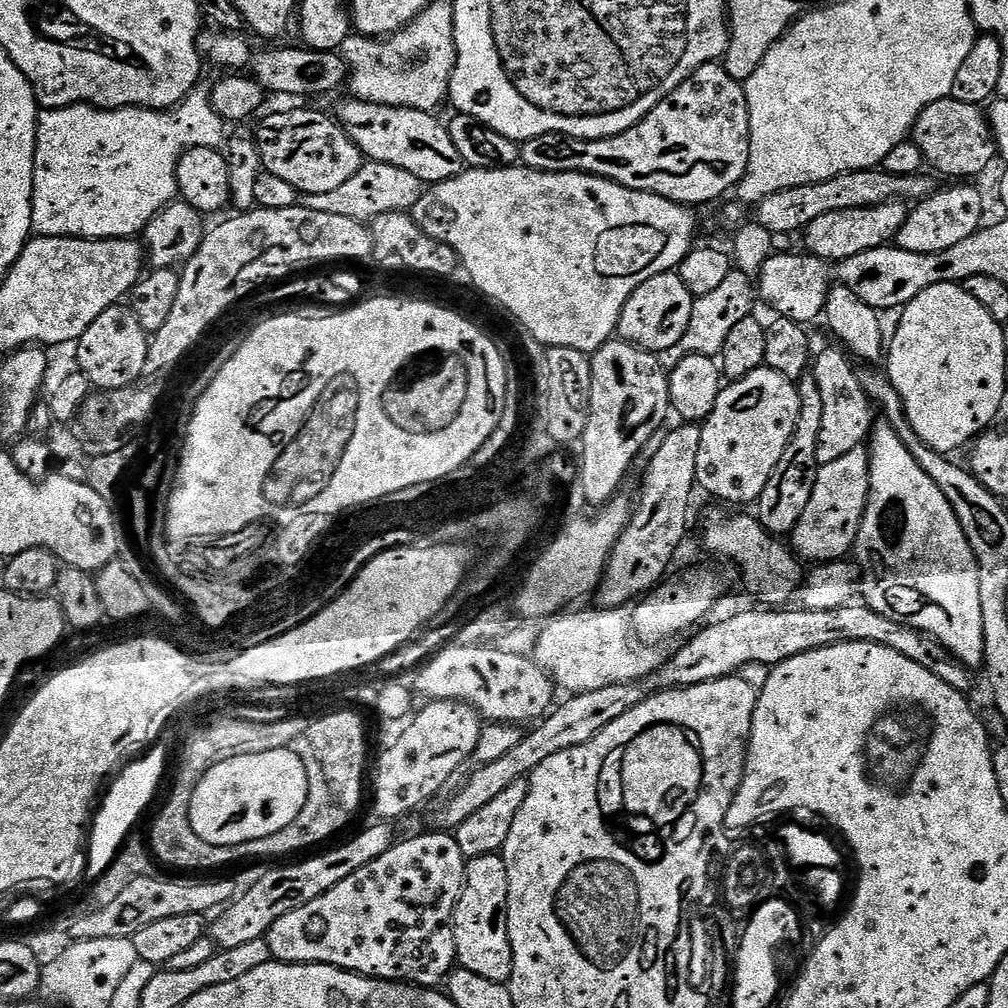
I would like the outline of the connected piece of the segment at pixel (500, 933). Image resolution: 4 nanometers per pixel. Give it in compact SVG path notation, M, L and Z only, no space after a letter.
M503 855L483 856L467 861L464 870L464 889L452 919L452 927L459 967L474 974L482 974L482 978L490 978L490 982L507 984L512 977L512 947L508 937L508 879Z

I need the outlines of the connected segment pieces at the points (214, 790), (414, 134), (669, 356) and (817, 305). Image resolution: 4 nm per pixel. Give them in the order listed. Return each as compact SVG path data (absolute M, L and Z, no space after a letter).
M291 747L279 748L278 750L266 750L266 754L242 754L242 758L230 758L229 760L220 760L208 771L198 782L196 788L191 789L190 799L188 801L188 821L194 826L194 834L214 846L238 846L242 842L254 842L258 838L270 838L270 834L278 834L278 830L286 830L294 818L306 806L308 797L308 783L306 782L306 770L304 763L298 758L298 754L292 751Z
M347 99L337 106L334 119L369 161L402 166L402 170L410 170L410 174L428 186L454 178L465 171L466 165L462 154L458 154L458 146L454 146L447 127L443 123L439 124L433 113L413 108L383 108L380 104Z
M733 269L717 289L712 293L699 296L693 301L690 325L674 346L668 347L658 354L660 365L669 372L674 366L678 366L678 362L684 357L717 357L722 346L725 345L726 335L730 334L734 326L742 322L743 318L753 315L754 302L756 303L756 288L753 279L740 269Z
M773 254L762 266L758 277L759 299L764 299L776 311L777 317L805 326L811 325L811 320L816 320L819 316L821 319L828 302L828 293L834 287L832 268L829 261L820 260L811 254L804 254L804 257Z

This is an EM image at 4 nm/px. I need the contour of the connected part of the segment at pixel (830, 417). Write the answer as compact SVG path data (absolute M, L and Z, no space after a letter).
M839 347L836 348L826 349L814 360L816 385L822 396L822 430L818 434L817 465L835 462L842 458L842 454L850 454L850 450L861 447L874 427L872 404L852 369L853 361Z

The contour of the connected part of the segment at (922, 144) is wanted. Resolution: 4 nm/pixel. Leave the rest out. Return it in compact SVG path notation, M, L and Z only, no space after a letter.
M951 98L926 106L914 122L910 139L922 150L925 165L929 169L937 168L944 176L976 176L980 172L980 160L995 161L998 156L985 109Z

